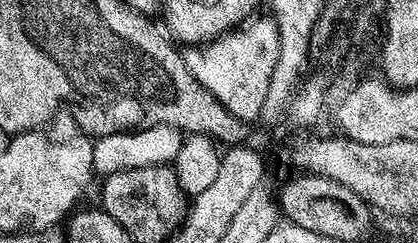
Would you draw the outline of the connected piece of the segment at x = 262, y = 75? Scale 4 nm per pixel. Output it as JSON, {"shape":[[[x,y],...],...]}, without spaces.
{"shape":[[[273,17],[267,19],[250,18],[248,21],[233,27],[224,34],[202,42],[196,49],[188,52],[187,62],[193,71],[194,77],[208,89],[217,100],[235,117],[246,121],[261,119],[263,101],[268,95],[269,86],[272,83],[272,74],[275,73],[277,58],[279,57],[281,37],[277,31],[277,20]]]}

